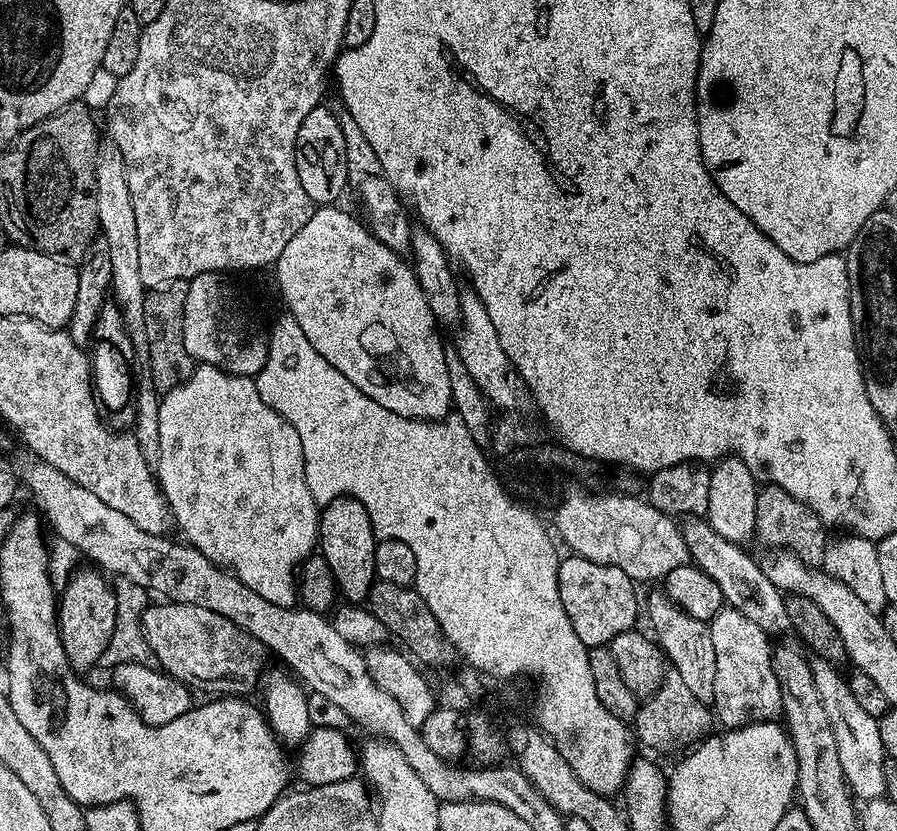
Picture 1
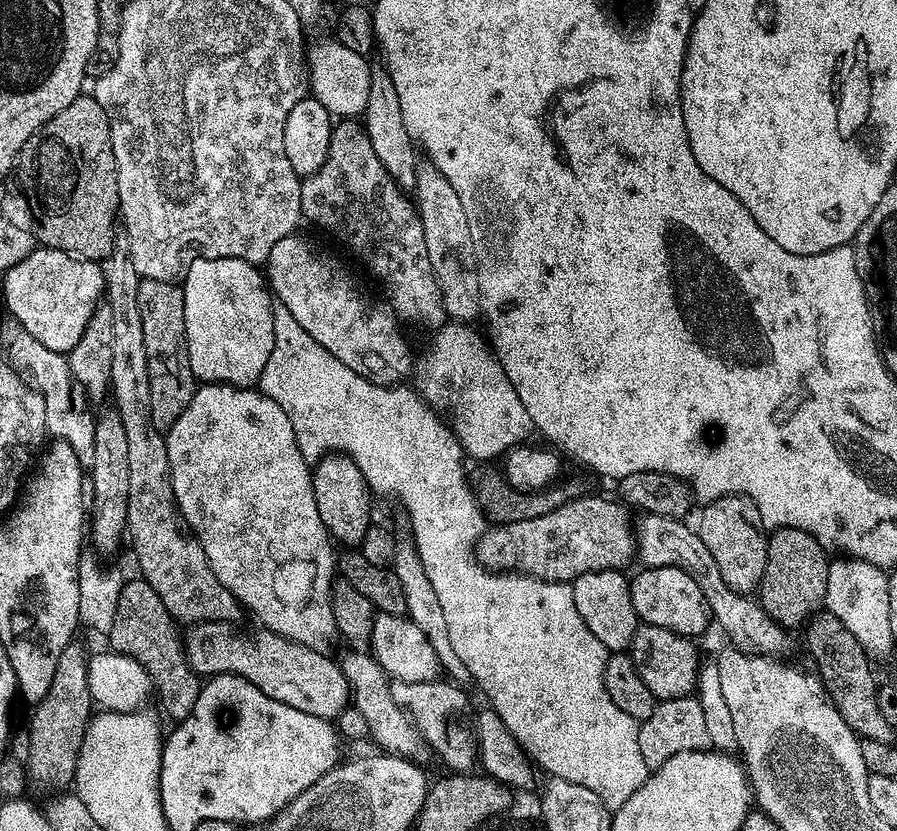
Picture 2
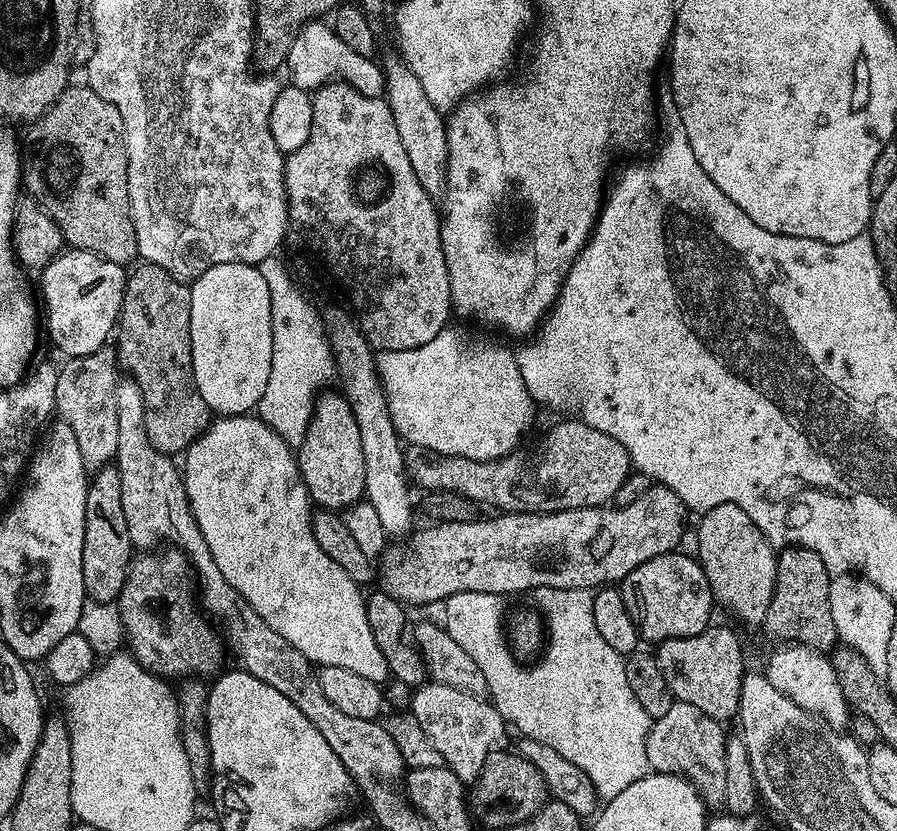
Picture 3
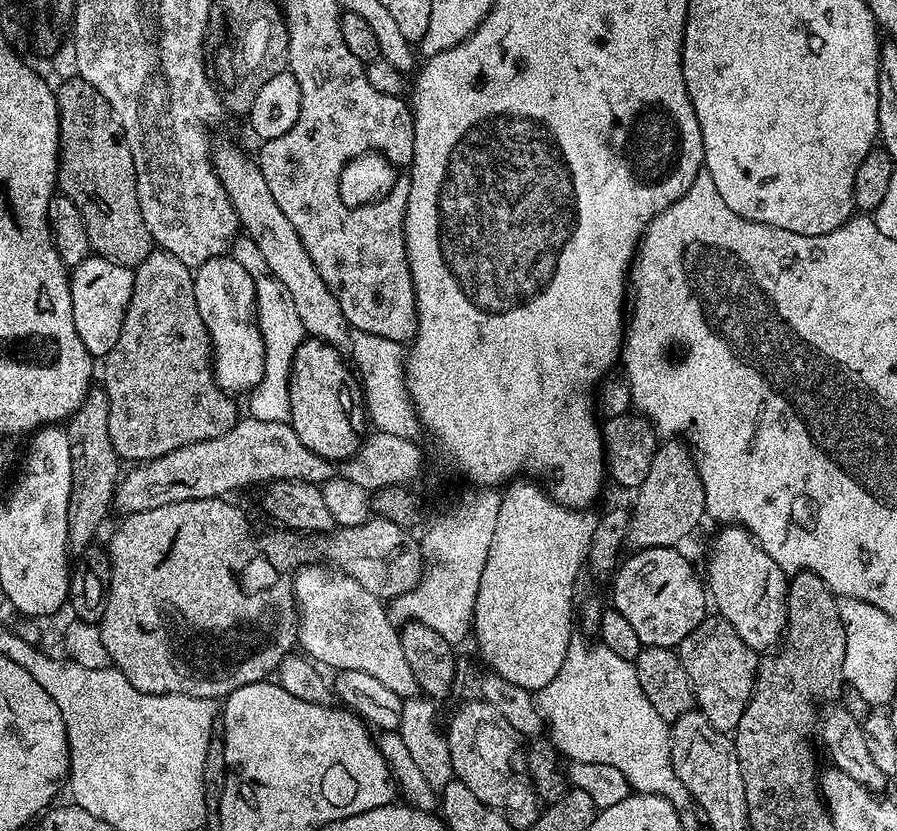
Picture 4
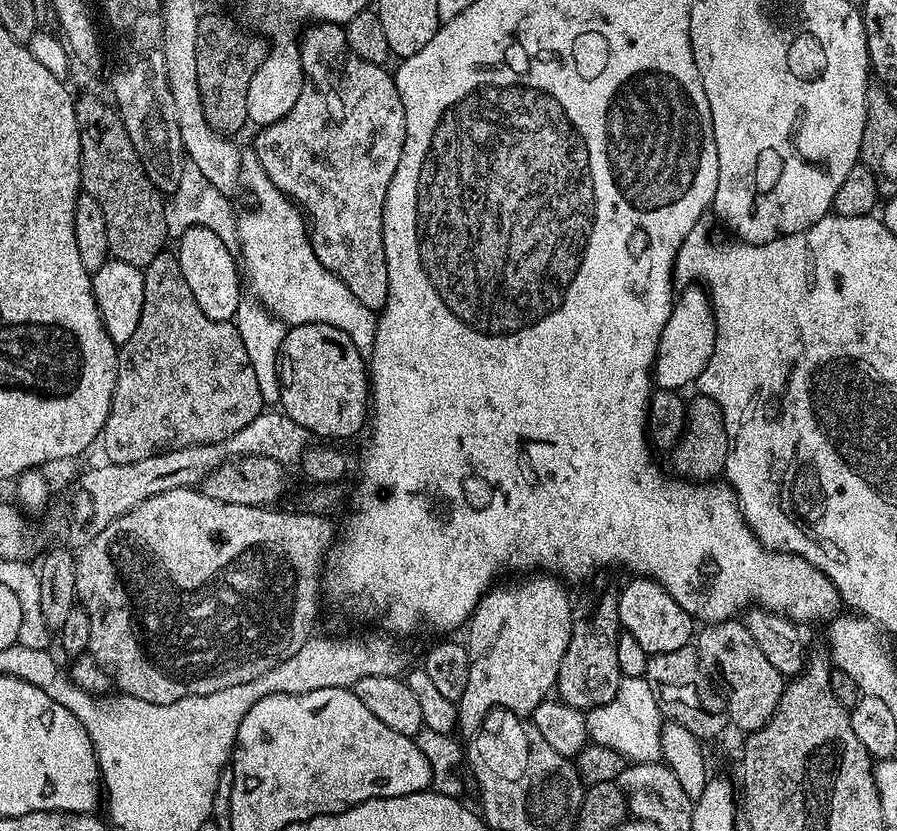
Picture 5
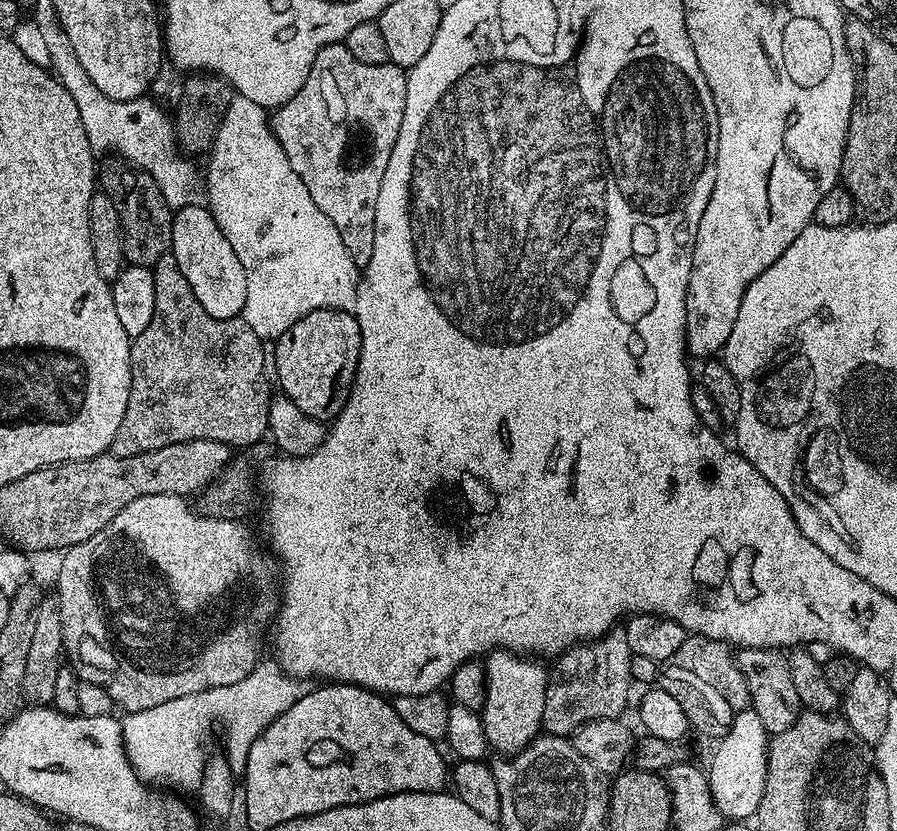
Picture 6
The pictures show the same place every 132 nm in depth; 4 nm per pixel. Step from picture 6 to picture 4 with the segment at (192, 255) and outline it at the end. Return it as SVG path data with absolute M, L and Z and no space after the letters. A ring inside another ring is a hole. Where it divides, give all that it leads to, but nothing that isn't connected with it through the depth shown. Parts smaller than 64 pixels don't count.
M228 254L206 261L201 268L195 269L194 275L196 277L194 298L198 302L198 314L202 314L202 322L206 322L206 330L212 339L216 384L229 394L251 393L252 388L258 386L258 382L262 380L262 370L264 369L264 339L260 337L259 331L253 330L256 298L254 282L242 270L242 266L238 266L238 262Z

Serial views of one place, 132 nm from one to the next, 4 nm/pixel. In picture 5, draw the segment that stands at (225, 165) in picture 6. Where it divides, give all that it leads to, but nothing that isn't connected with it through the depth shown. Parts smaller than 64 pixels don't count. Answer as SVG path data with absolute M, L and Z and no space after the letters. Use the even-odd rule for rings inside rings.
M248 150L242 156L242 184L248 187L250 195L256 199L256 209L239 217L240 222L240 247L238 249L239 259L242 261L243 271L246 273L246 284L252 287L251 295L259 300L273 316L277 317L285 326L294 324L329 324L330 326L338 326L346 334L350 334L350 342L354 342L354 346L358 346L358 350L365 354L371 353L374 346L374 338L376 337L376 321L377 313L373 309L362 306L362 302L358 302L358 298L350 292L350 286L346 286L346 282L339 280L330 270L326 270L326 266L322 266L322 262L318 260L314 250L312 249L312 237L310 235L310 225L306 219L305 213L293 201L289 200L284 193L279 192L270 182L270 178L265 174L259 161L256 160L255 151Z

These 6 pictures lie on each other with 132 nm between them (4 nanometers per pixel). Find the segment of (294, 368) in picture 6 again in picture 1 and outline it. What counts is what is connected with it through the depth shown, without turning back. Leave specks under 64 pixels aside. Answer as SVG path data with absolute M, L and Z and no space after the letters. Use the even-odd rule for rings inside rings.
M339 496L334 502L323 505L320 513L318 552L330 566L336 579L336 591L349 605L367 601L368 592L377 583L374 570L374 550L378 537L370 522L370 514L362 502L352 496Z

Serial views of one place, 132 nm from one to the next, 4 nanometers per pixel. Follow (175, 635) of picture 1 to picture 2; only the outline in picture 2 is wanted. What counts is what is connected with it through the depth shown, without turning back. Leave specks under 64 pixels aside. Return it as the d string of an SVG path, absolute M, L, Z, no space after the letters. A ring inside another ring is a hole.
M205 622L197 624L186 636L189 666L201 678L218 674L234 674L246 678L262 694L302 710L314 718L332 722L349 707L350 693L346 674L339 663L328 657L327 651L311 648L280 636L277 632L235 632L228 622Z

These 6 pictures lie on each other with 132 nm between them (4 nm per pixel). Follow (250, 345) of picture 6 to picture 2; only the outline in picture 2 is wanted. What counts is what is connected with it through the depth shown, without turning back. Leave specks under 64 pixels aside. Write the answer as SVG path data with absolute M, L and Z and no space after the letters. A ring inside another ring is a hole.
M141 279L138 310L142 310L142 334L146 337L146 358L150 370L150 414L157 430L167 433L174 422L178 422L182 410L190 406L190 398L194 398L198 387L194 370L190 370L184 289L170 280Z

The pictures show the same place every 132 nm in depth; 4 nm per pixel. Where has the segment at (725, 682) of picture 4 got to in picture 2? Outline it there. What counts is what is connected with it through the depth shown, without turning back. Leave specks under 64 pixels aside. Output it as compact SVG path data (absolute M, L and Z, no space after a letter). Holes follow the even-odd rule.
M637 623L630 655L642 682L646 682L650 694L654 694L657 701L673 700L695 693L702 657L692 644L695 643L689 637L679 636L678 633L666 630L662 626Z

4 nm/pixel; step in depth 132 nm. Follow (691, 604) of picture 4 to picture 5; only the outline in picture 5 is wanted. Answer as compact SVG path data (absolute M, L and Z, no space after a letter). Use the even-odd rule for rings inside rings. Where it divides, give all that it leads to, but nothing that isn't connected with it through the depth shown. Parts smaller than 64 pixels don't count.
M636 576L625 588L619 589L618 618L623 631L632 635L649 656L666 654L670 650L682 650L694 640L694 621L674 598L651 576Z

